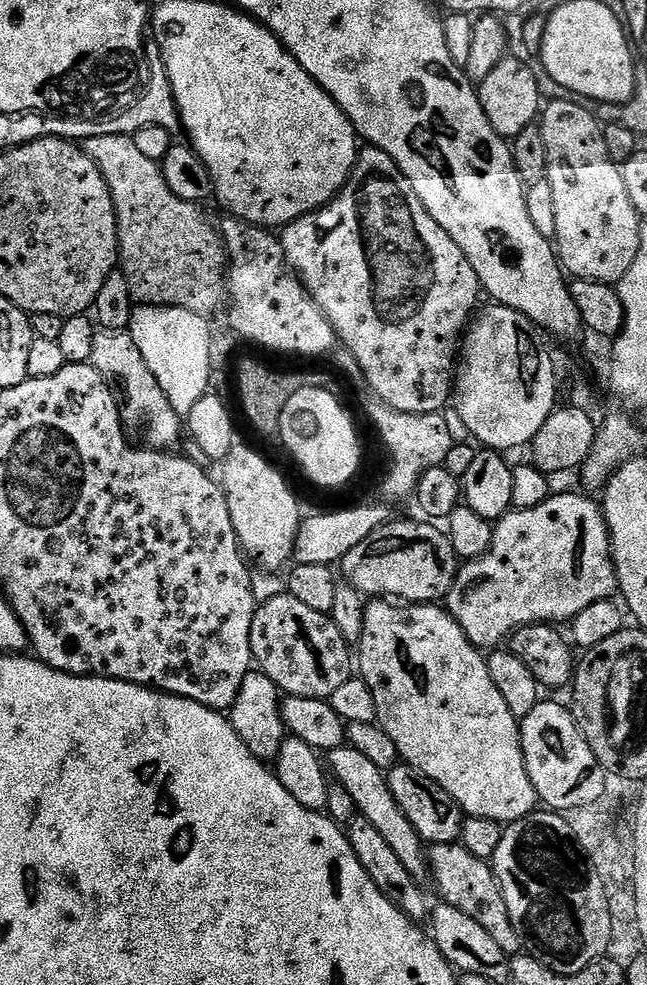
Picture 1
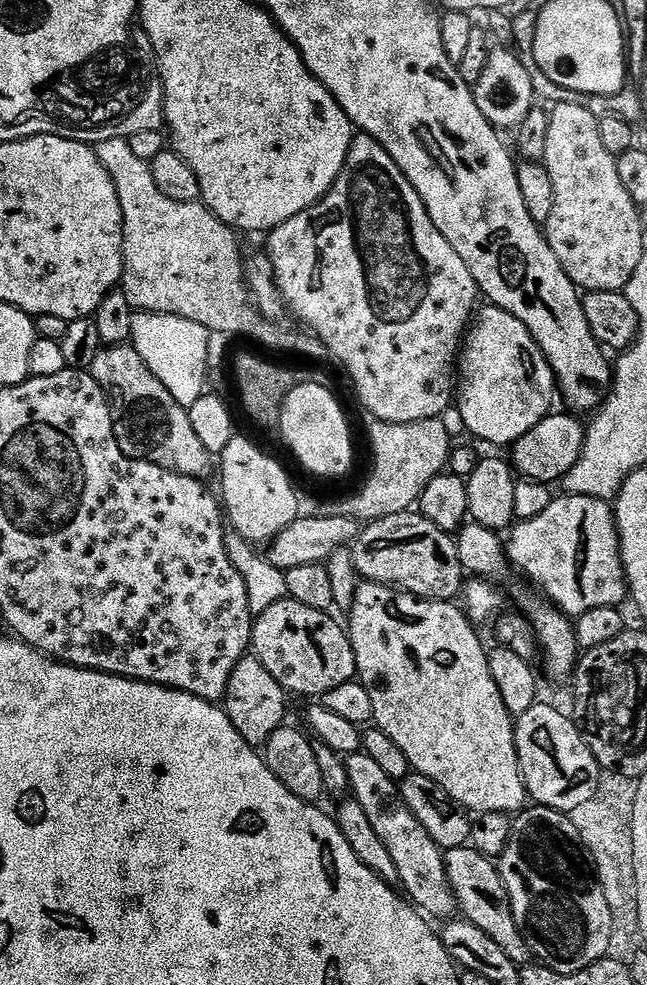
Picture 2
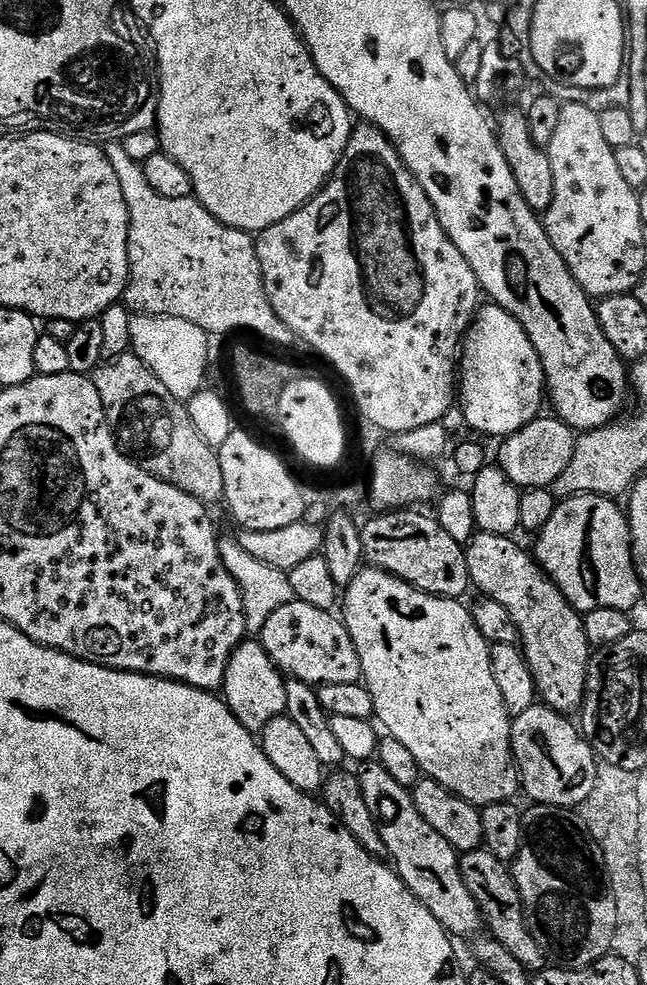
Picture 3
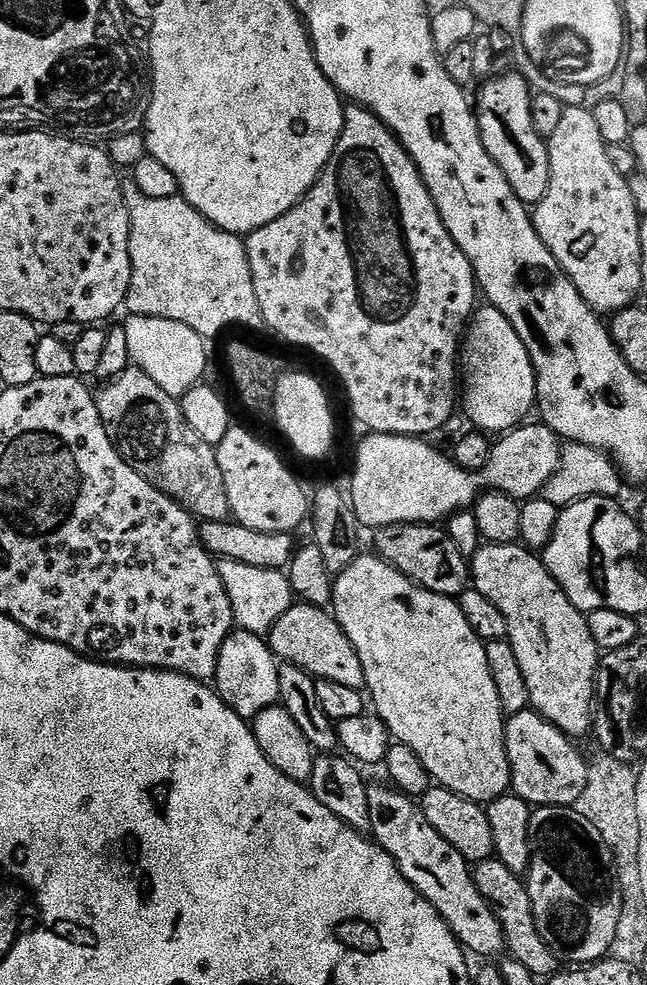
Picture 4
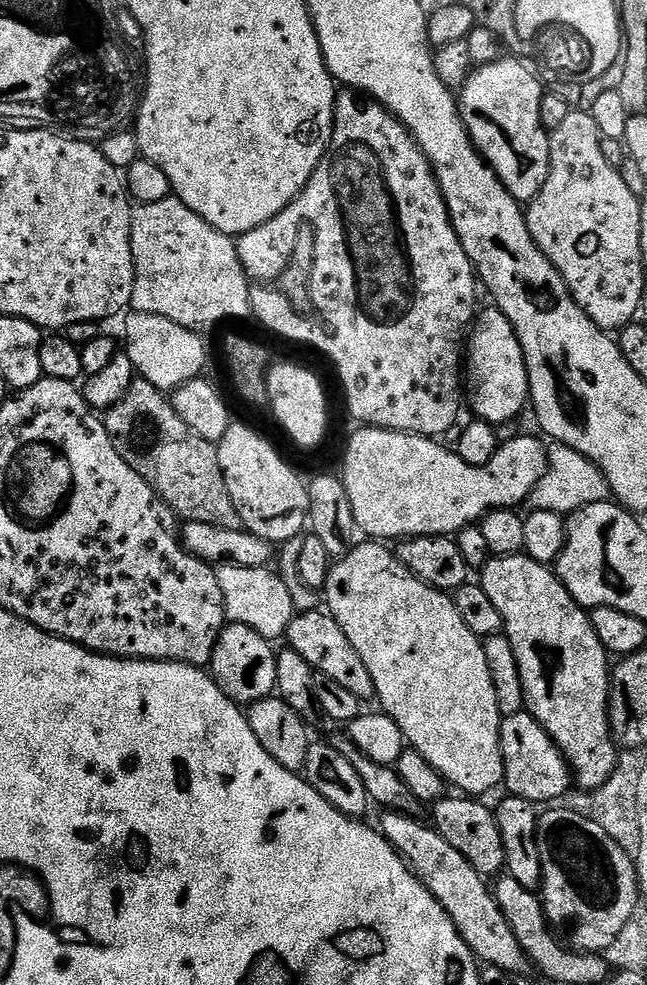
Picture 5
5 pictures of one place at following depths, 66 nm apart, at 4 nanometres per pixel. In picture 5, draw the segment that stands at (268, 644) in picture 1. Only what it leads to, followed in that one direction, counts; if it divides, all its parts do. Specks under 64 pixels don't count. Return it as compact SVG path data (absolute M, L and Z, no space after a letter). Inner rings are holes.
M327 611L303 612L293 616L290 622L286 633L287 647L298 650L298 654L302 654L302 658L306 658L306 662L310 662L319 675L334 678L338 686L346 686L354 698L362 702L371 701L376 695L374 678L370 678L370 670L366 670L366 662L358 658L358 650L350 646L350 638L342 634L342 626L338 626L336 619L328 615Z

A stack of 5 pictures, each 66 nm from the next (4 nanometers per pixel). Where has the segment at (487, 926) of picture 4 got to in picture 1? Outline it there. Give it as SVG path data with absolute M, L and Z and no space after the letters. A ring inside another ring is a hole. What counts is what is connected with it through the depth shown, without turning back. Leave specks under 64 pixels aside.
M343 746L329 751L326 756L326 764L335 783L346 786L350 798L354 798L357 813L366 822L370 822L370 826L374 826L374 830L378 830L378 834L382 834L382 838L386 838L390 850L394 850L394 854L398 854L402 866L406 866L406 870L416 881L427 881L430 869L425 841L421 840L418 830L414 830L414 826L410 826L406 814L402 814L402 806L398 806L398 802L394 802L394 794L390 794L385 772L378 766L374 766L374 762L370 762L370 758L366 758L366 754L362 754L362 750L354 750L351 746Z

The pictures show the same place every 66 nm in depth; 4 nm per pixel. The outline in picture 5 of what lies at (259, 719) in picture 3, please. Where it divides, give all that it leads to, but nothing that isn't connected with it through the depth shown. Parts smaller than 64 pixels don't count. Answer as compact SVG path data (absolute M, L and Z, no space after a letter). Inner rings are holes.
M228 622L220 631L220 637L212 651L210 675L222 690L222 694L226 694L235 704L247 706L276 692L276 654L273 641L262 638L258 630Z

